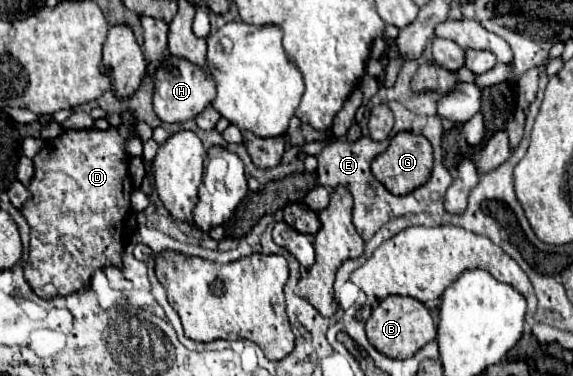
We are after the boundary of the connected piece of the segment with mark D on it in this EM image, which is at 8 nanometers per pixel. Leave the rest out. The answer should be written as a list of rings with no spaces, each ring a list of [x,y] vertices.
[[[126,112],[122,114],[124,124],[118,128],[110,128],[106,132],[98,130],[98,128],[88,128],[88,130],[64,130],[58,138],[48,140],[44,144],[44,148],[34,156],[34,176],[32,182],[28,184],[28,190],[32,192],[32,198],[20,208],[22,216],[26,218],[28,226],[30,226],[30,256],[28,256],[28,264],[24,266],[24,278],[30,284],[30,288],[34,290],[36,296],[44,298],[44,300],[52,300],[56,296],[68,296],[74,294],[82,288],[86,288],[90,284],[90,278],[96,270],[106,268],[106,266],[114,266],[114,268],[124,268],[122,264],[122,252],[124,252],[124,242],[122,242],[122,226],[124,226],[124,218],[128,214],[130,208],[130,194],[132,194],[132,182],[130,182],[130,174],[128,174],[128,156],[124,152],[124,138],[134,132],[132,126],[132,116]]]

